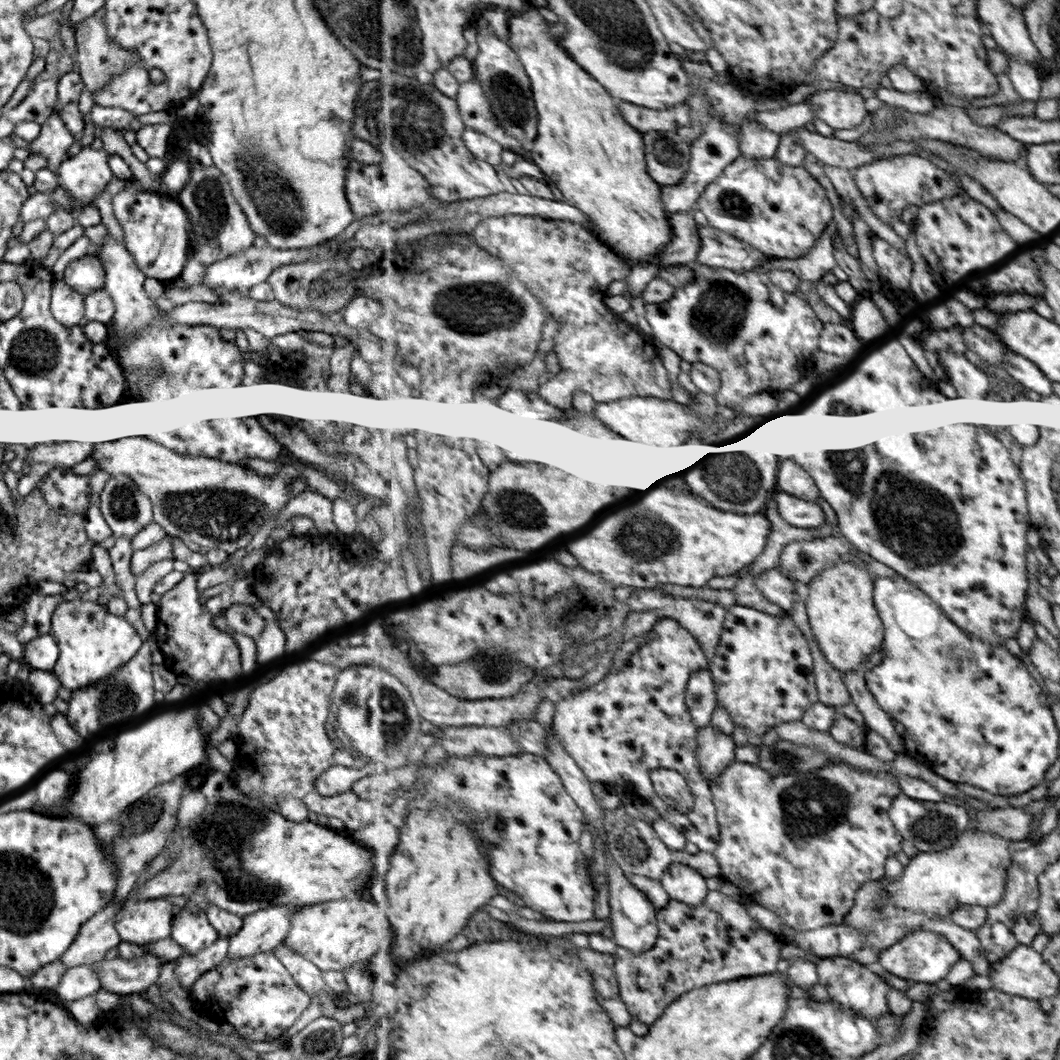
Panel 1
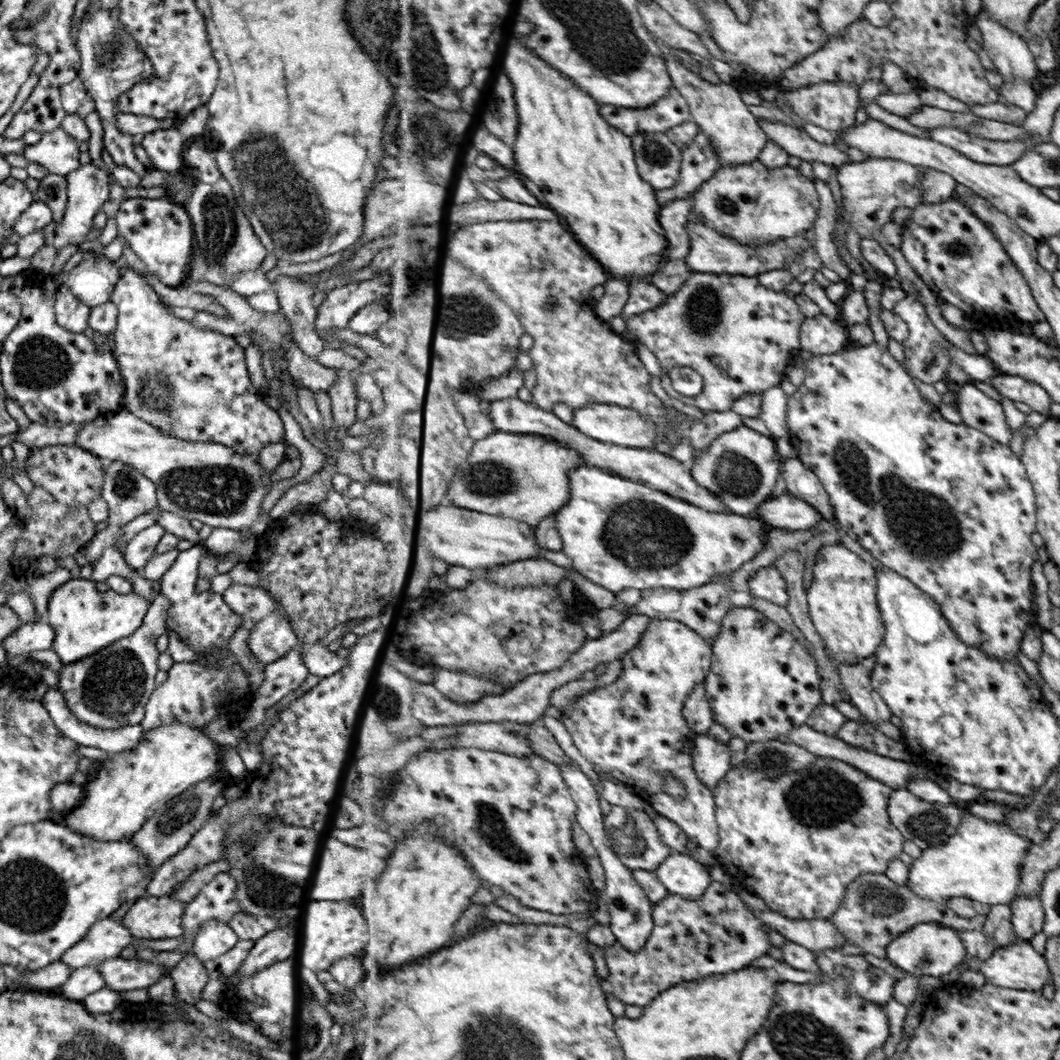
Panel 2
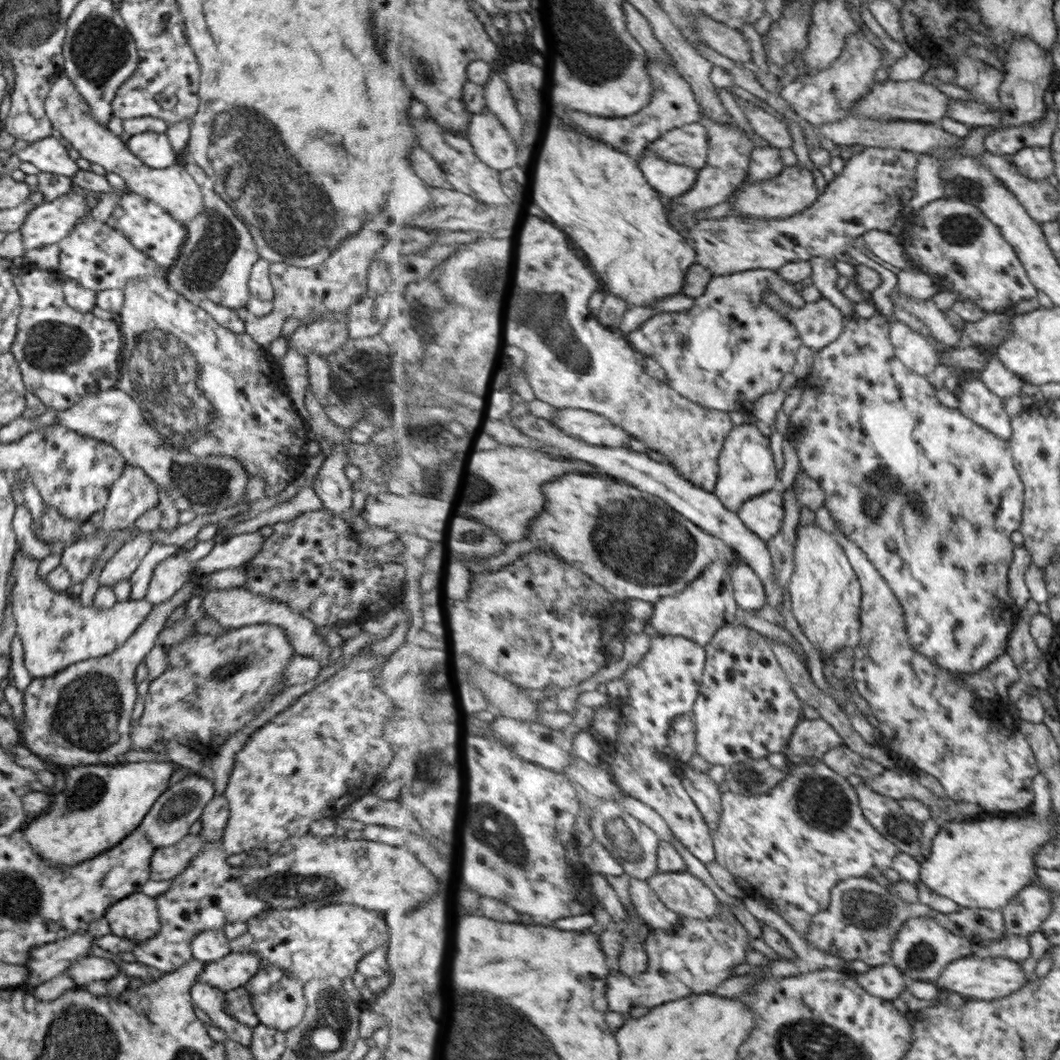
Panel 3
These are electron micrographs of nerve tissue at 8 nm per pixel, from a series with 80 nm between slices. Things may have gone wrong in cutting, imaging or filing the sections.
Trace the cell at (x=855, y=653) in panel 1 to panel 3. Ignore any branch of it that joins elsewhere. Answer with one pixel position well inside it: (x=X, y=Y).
(x=825, y=595)

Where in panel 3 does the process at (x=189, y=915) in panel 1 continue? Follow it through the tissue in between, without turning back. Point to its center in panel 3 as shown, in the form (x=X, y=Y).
(x=211, y=945)

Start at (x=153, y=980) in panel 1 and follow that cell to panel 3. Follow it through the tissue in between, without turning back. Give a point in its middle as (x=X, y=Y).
(x=89, y=969)

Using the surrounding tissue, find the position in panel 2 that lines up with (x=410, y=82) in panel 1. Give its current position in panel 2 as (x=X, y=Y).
(x=430, y=98)

